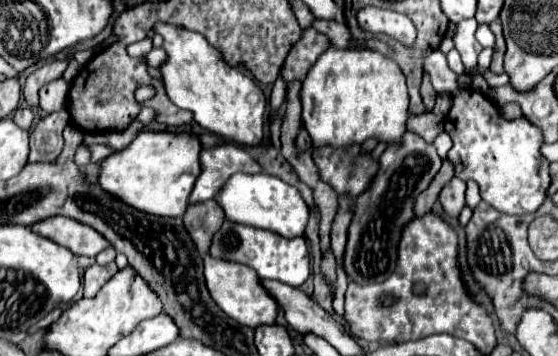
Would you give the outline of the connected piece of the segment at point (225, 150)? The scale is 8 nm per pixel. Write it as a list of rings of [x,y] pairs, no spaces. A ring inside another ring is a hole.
[[[220,143],[210,149],[202,149],[200,153],[202,173],[196,179],[196,185],[190,195],[190,203],[200,203],[214,199],[222,189],[222,183],[238,171],[242,173],[260,173],[262,167],[250,157],[246,147]]]

